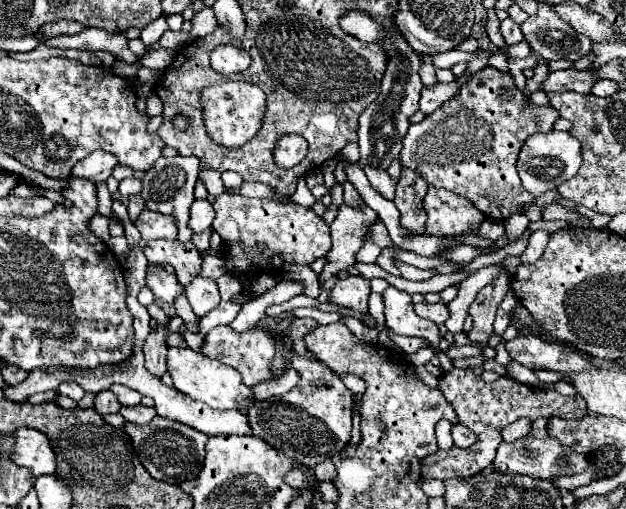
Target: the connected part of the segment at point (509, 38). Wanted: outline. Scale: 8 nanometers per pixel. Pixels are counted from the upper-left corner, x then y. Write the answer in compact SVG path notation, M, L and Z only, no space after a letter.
M506 18L500 22L500 34L502 34L506 46L514 46L514 44L520 44L524 40L520 26L512 18Z

